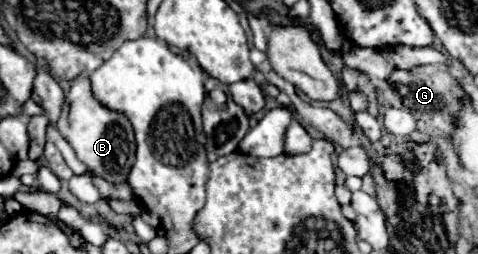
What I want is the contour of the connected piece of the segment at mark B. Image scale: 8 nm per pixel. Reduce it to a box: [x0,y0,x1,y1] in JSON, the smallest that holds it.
[56,76,136,184]

